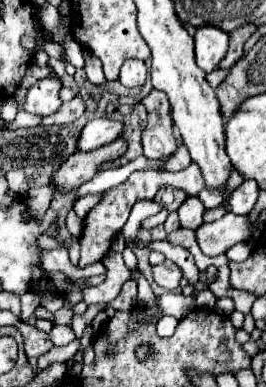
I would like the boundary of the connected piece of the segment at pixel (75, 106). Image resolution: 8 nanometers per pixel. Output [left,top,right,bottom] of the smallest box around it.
[41,96,87,126]

